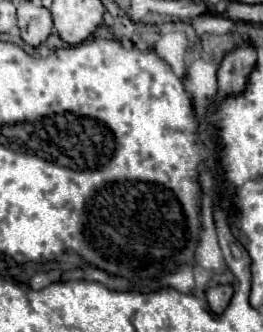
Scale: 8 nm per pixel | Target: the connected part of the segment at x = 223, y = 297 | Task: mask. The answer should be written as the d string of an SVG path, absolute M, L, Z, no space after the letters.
M220 284L220 286L212 286L206 290L206 300L208 300L208 306L214 314L220 314L226 304L230 302L230 296L234 294L234 288L228 286L228 284Z

